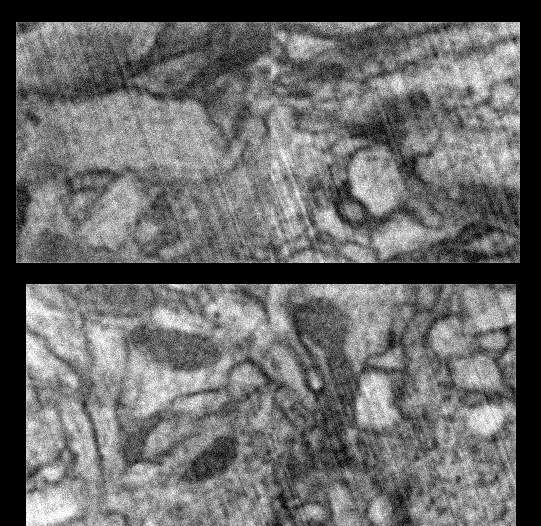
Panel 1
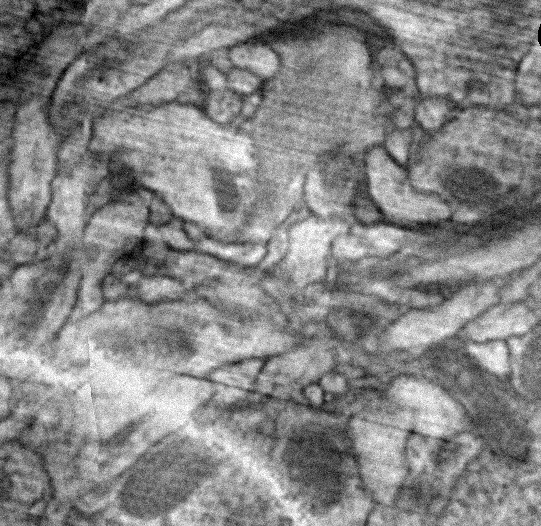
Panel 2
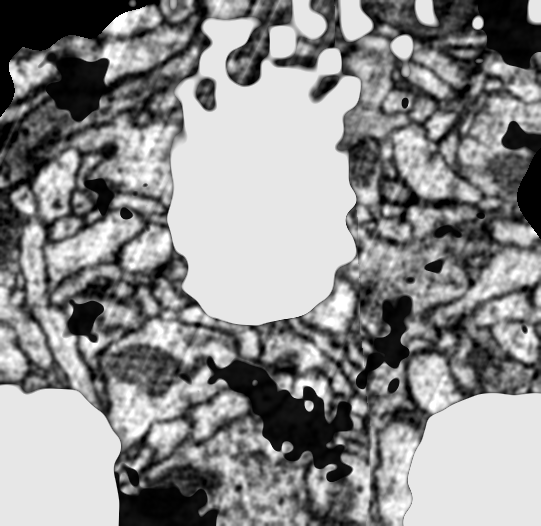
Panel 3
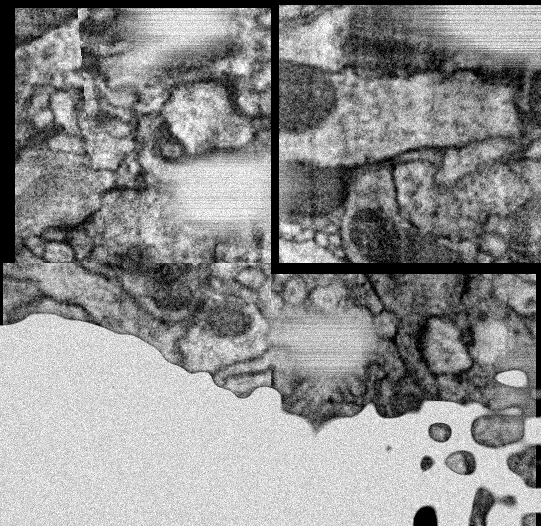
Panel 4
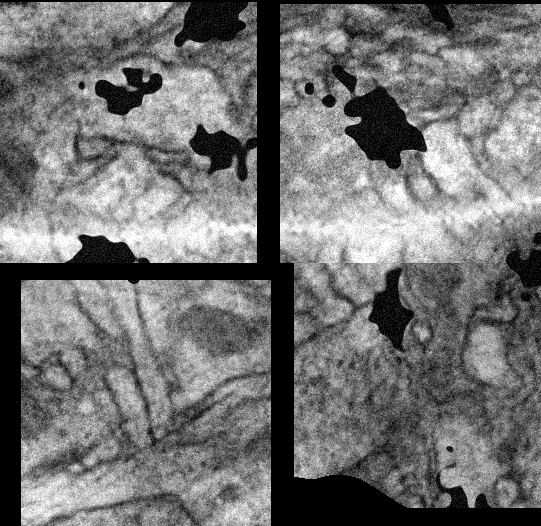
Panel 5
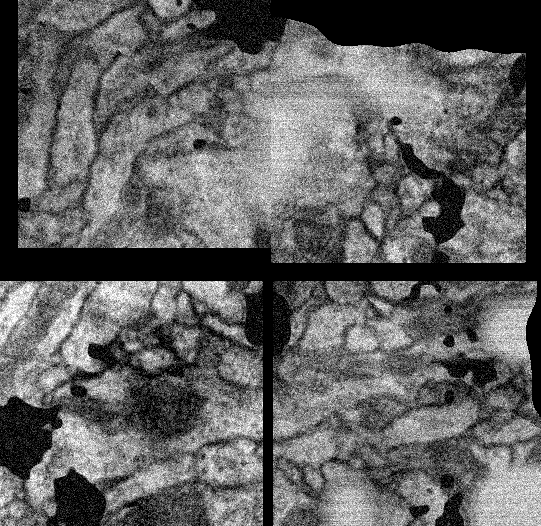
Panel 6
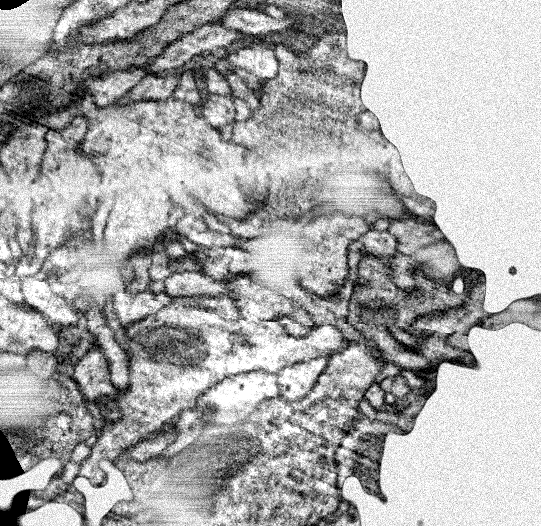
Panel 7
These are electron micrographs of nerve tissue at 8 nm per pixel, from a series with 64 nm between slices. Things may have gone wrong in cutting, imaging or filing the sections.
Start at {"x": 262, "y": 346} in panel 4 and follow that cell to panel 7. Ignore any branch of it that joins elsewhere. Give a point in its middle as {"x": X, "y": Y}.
{"x": 174, "y": 356}

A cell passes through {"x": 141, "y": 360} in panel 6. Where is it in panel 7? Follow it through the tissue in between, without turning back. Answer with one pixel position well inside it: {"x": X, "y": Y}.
{"x": 182, "y": 284}

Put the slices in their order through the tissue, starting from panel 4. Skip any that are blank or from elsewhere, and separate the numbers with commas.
4, 1, 5, 3, 7, 2, 6

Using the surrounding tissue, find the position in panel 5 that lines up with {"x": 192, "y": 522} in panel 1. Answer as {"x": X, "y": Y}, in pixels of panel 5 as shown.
{"x": 244, "y": 505}

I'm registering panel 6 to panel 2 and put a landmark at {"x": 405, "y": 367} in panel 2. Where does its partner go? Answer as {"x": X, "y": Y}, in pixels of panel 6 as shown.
{"x": 407, "y": 463}

